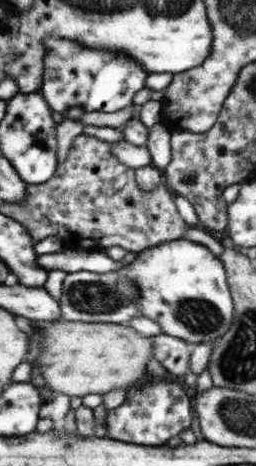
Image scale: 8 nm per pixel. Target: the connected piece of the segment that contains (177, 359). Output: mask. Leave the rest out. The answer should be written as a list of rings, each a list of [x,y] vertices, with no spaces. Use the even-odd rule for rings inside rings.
[[[165,334],[152,337],[152,353],[169,375],[180,376],[189,372],[192,345]]]

